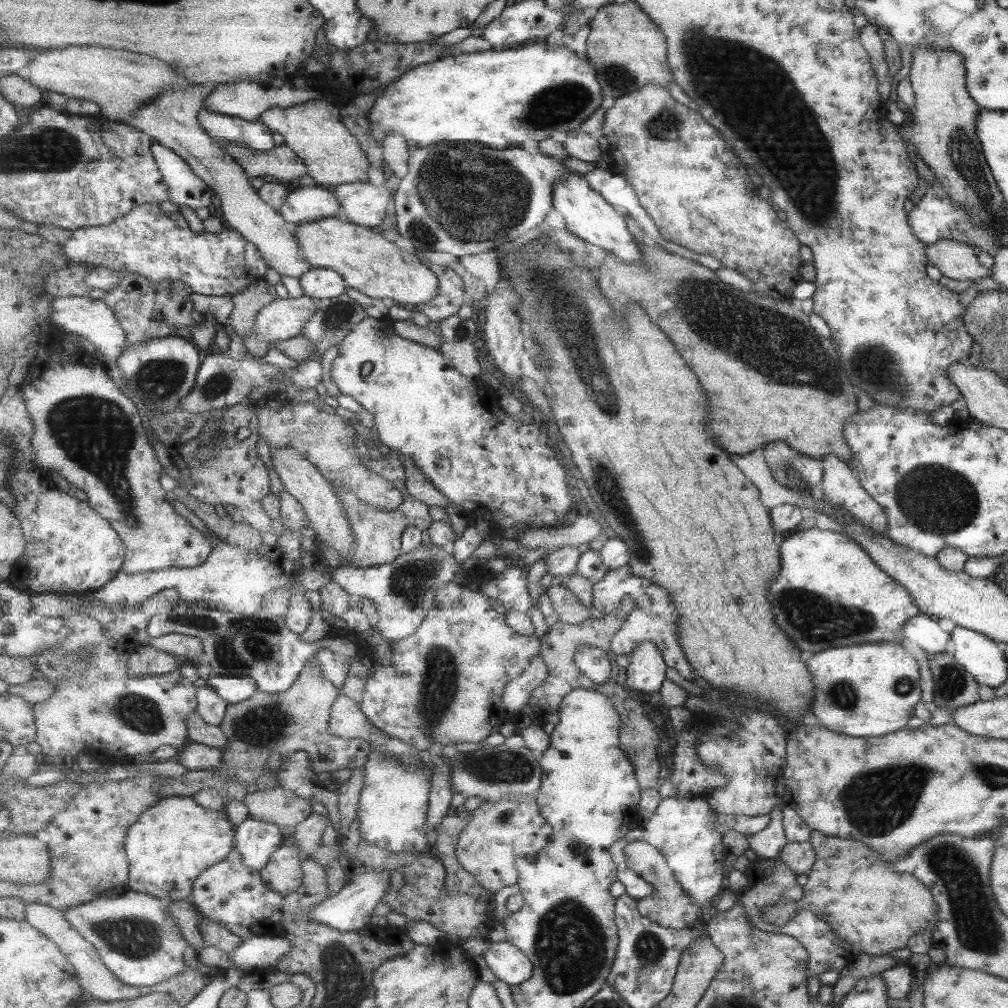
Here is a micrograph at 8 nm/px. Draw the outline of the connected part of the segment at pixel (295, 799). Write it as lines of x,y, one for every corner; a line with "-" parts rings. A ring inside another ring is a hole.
282,786
247,792
242,801
249,808
252,819
279,826
281,834
286,837
295,835
298,824
313,813
311,801

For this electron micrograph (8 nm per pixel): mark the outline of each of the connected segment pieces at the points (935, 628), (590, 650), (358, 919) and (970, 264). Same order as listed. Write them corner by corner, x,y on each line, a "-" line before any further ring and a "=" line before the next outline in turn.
919,614
906,623
907,626
901,627
903,640
915,642
928,655
949,649
949,633
939,627
936,619
=
590,645
580,646
574,661
586,678
591,679
595,684
605,684
613,676
610,658
602,648
594,648
=
366,872
358,874
336,894
323,899
310,910
310,918
341,931
357,931
368,928
372,923
373,910
390,887
388,872
=
944,239
923,250
927,254
927,260
946,278
973,282
991,274
991,269
979,264
967,244

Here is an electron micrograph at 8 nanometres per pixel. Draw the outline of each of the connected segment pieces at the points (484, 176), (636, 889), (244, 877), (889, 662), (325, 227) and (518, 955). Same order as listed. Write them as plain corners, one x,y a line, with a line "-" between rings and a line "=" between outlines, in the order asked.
449,140
437,142
437,144
432,145
430,149
412,146
410,151
409,168
409,174
403,180
398,182
395,187
394,206
397,216
397,233
402,237
410,238
415,247
415,251
446,252
455,255
457,258
486,253
489,252
489,250
493,250
493,248
507,246
509,242
519,240
519,238
523,238
525,242
529,242
529,240
535,240
541,236
542,232
539,226
545,222
549,208
554,207
554,184
561,177
564,177
564,174
567,171
569,171
567,167
561,163
561,160
555,159
541,152
530,154
521,146
513,149
499,150
488,147
483,143
454,143
=
676,796
665,797
660,802
657,814
647,826
632,830
611,850
615,862
618,864
618,880
625,886
626,893
636,899
644,899
653,894
654,886
631,870
625,854
625,848
629,844
646,841
665,855
685,892
692,896
703,910
707,910
711,914
715,901
723,890
725,862
731,860
728,853
723,853
723,833
719,833
714,827
716,814
717,812
710,805
708,798
697,797
683,800
=
234,848
233,852
223,861
218,862
211,869
204,870
194,882
191,900
197,905
197,910
205,920
213,921
228,928
241,937
283,935
284,900
285,897
276,890
271,890
262,881
261,870
253,870
242,861
242,854
=
875,641
823,650
809,658
807,666
811,666
811,674
815,674
815,686
819,688
814,688
814,700
806,707
829,731
853,738
883,737
902,730
913,716
913,704
919,700
917,680
920,670
917,670
917,662
905,652
901,642
=
343,217
303,222
293,228
301,253
311,267
336,270
348,288
359,290
370,298
389,298
403,306
425,304
439,294
439,276
417,258
416,252
403,252
397,244
387,242
370,228
351,224
=
508,940
490,942
483,957
497,979
510,987
528,982
534,974
534,962

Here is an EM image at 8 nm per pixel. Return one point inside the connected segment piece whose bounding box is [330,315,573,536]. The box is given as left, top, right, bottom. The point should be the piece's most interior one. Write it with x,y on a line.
456,430

